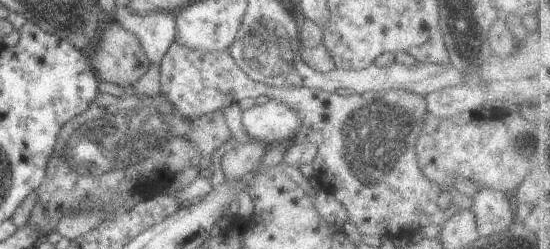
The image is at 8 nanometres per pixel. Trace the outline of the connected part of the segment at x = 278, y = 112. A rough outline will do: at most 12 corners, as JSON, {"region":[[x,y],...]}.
{"region":[[275,99],[242,110],[244,136],[293,140],[299,117]]}

